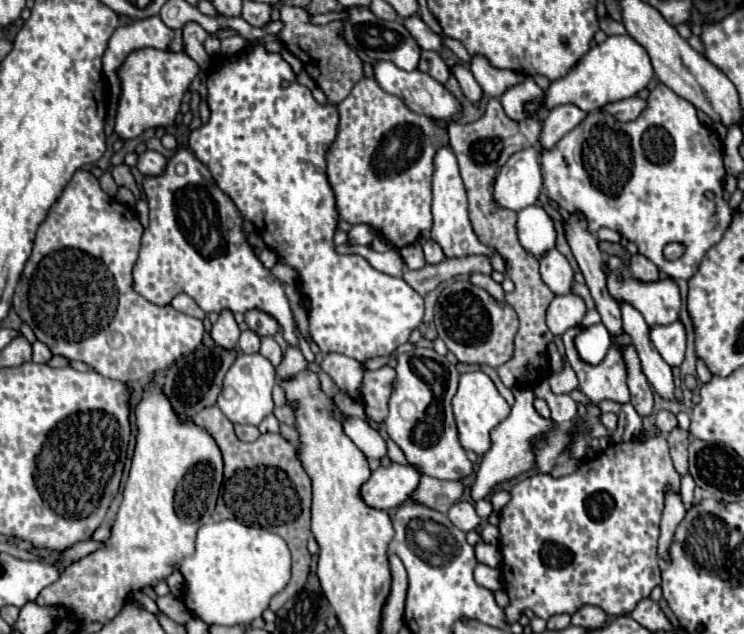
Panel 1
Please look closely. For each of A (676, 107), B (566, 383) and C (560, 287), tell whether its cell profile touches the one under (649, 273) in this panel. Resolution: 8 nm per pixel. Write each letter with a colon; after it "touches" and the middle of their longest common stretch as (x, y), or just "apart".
A: touches (651, 261)
B: apart
C: apart

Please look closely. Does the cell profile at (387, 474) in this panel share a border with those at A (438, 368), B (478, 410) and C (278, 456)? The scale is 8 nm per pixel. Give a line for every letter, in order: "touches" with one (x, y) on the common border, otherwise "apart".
A: touches (417, 467)
B: apart
C: apart

